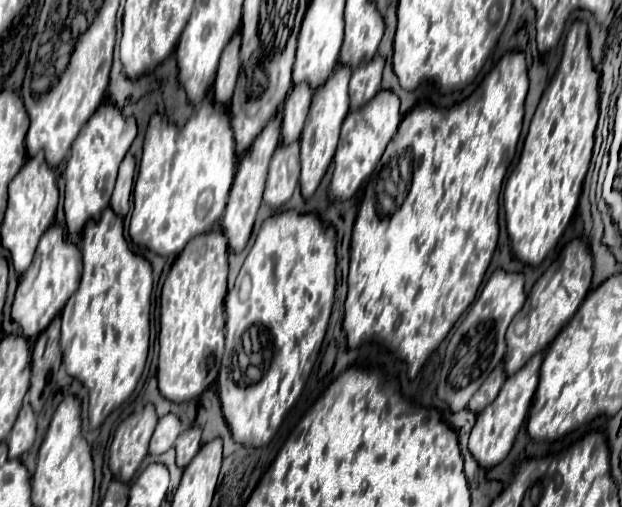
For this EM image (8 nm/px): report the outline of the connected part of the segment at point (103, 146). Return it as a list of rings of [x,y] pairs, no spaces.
[[[111,102],[97,108],[91,120],[83,126],[81,134],[71,146],[71,156],[65,170],[65,220],[69,234],[81,234],[89,220],[99,220],[103,210],[109,206],[119,164],[123,162],[127,150],[137,136],[137,124],[133,118],[125,118]]]

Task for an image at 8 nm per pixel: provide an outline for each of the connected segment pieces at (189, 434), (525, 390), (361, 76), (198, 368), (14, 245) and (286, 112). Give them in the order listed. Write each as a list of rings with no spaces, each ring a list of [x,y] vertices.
[[[189,428],[189,430],[181,432],[181,436],[175,442],[177,466],[183,470],[195,458],[199,448],[201,448],[201,430],[199,428]]]
[[[535,354],[517,374],[513,374],[505,380],[497,400],[477,416],[477,422],[475,422],[471,436],[469,436],[469,452],[479,462],[481,468],[493,468],[509,454],[509,450],[515,442],[515,436],[527,418],[533,394],[537,390],[541,362],[543,362],[543,354]]]
[[[375,56],[371,62],[359,66],[349,84],[351,94],[351,112],[363,108],[379,90],[381,90],[381,76],[383,76],[383,58]]]
[[[221,230],[195,236],[175,260],[161,292],[161,332],[157,380],[161,394],[171,402],[187,402],[201,396],[219,374],[225,350],[225,294],[227,294],[227,238]]]
[[[43,152],[35,158],[29,158],[21,172],[9,184],[9,206],[5,212],[5,220],[1,226],[1,244],[11,252],[13,266],[21,276],[33,260],[39,238],[47,232],[47,228],[55,222],[55,212],[59,204],[59,190],[55,182],[55,172],[47,166]]]
[[[307,84],[295,86],[293,92],[287,96],[285,108],[283,108],[283,128],[281,128],[283,142],[301,140],[309,106],[311,106],[311,88]]]

